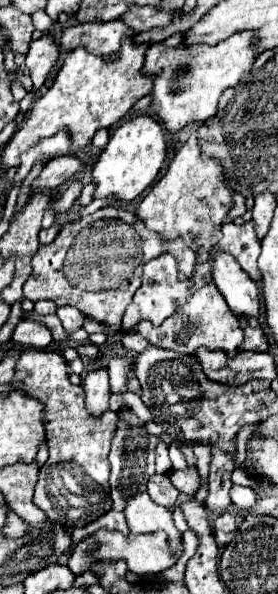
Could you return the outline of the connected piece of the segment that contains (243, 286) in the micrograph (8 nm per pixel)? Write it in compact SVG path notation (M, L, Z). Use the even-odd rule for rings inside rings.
M219 254L213 262L213 280L219 292L223 294L225 302L237 316L245 318L259 318L261 314L261 300L259 300L259 288L243 270L239 270L239 264L231 254Z

